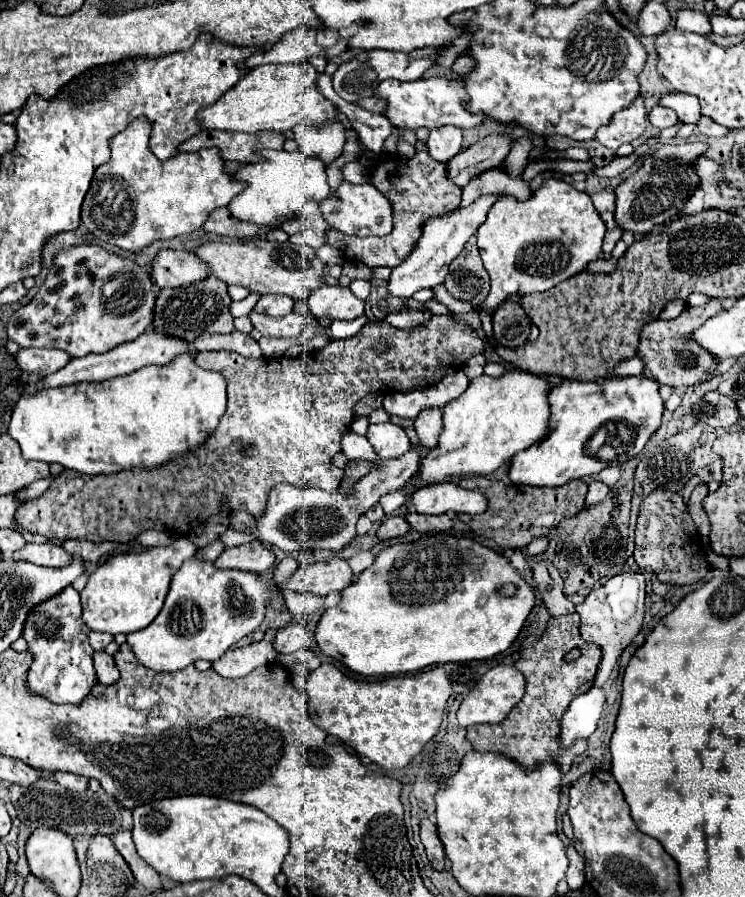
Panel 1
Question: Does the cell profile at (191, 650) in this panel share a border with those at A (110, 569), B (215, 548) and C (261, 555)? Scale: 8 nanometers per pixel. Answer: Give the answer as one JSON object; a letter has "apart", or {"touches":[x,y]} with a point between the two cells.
{"A":{"touches":[165,597]},"B":{"touches":[203,560]},"C":{"touches":[237,569]}}

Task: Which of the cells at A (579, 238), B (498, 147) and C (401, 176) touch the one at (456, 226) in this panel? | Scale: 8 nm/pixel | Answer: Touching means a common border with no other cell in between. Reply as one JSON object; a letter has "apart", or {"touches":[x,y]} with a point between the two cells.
{"A":{"touches":[486,214]},"B":"apart","C":{"touches":[420,233]}}

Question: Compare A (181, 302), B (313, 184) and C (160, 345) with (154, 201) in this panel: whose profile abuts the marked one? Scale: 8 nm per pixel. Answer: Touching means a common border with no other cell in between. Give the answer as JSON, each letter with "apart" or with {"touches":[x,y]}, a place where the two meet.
{"A":"apart","B":{"touches":[240,192]},"C":"apart"}

